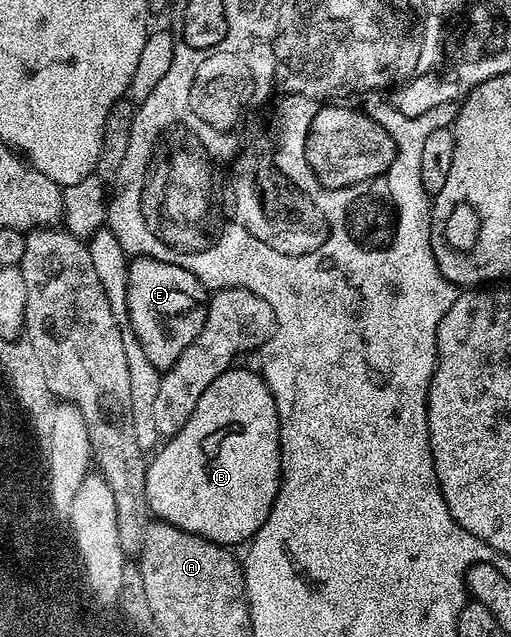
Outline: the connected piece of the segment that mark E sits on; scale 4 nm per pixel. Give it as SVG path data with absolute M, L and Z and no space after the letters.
M134 256L129 259L127 272L127 310L130 318L129 329L139 343L155 371L164 372L180 360L180 352L188 348L196 340L198 333L204 328L208 287L195 271L185 268L178 262L165 262L162 258L146 258L150 256Z

